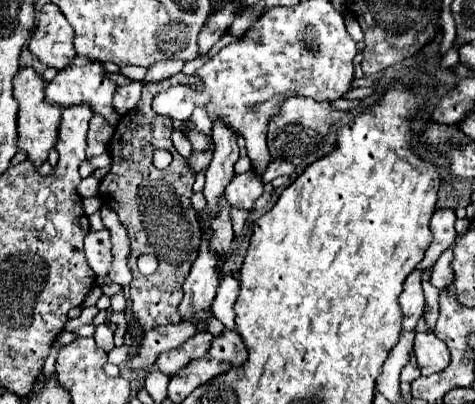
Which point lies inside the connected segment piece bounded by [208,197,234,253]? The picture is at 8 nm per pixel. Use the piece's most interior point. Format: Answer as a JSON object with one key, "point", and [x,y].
{"point":[222,234]}

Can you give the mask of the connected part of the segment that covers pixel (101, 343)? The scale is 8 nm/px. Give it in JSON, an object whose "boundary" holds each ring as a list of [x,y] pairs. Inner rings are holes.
{"boundary":[[[98,325],[96,333],[94,333],[94,341],[100,349],[104,349],[106,353],[110,349],[114,349],[114,333],[108,329],[108,325]]]}

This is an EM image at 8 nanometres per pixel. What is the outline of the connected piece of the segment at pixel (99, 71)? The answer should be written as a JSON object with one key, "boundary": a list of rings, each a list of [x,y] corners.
{"boundary":[[[90,63],[86,67],[78,67],[78,65],[68,65],[66,69],[58,71],[58,75],[46,85],[44,89],[44,99],[50,105],[60,105],[60,107],[72,107],[72,105],[80,105],[80,103],[88,103],[92,107],[94,115],[104,117],[104,121],[110,127],[116,127],[120,115],[116,113],[116,109],[112,107],[112,95],[116,91],[116,83],[108,81],[104,77],[104,67],[100,63]]]}

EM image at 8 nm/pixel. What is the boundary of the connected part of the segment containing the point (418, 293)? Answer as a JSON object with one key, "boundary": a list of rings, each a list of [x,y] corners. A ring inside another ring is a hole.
{"boundary":[[[412,271],[408,279],[404,281],[404,291],[400,295],[400,307],[402,307],[402,333],[412,331],[422,317],[424,311],[424,291],[422,291],[422,271]]]}

